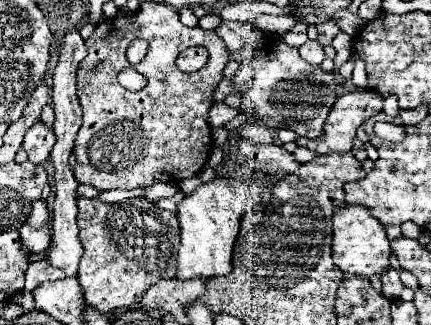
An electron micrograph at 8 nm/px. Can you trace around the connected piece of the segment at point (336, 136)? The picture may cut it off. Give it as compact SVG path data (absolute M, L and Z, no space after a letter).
M375 91L343 93L327 115L323 135L317 139L303 137L299 145L315 153L349 153L357 127L371 115L379 113L381 107L383 99Z

